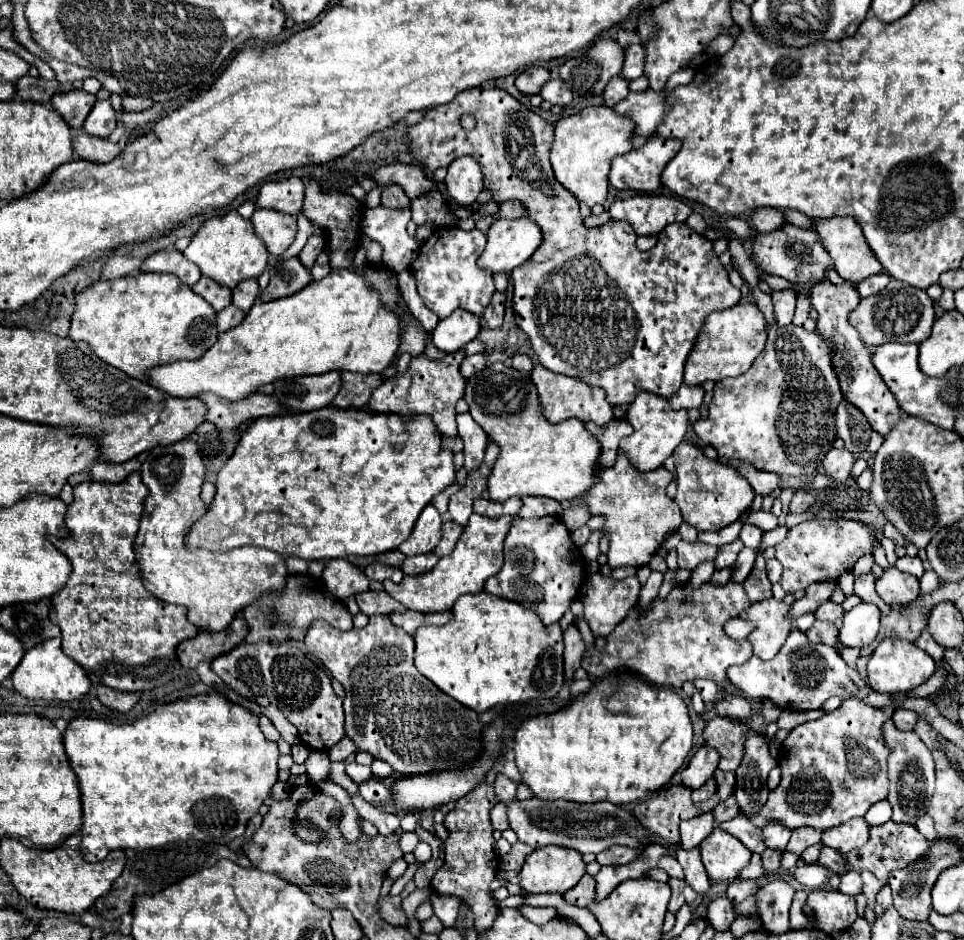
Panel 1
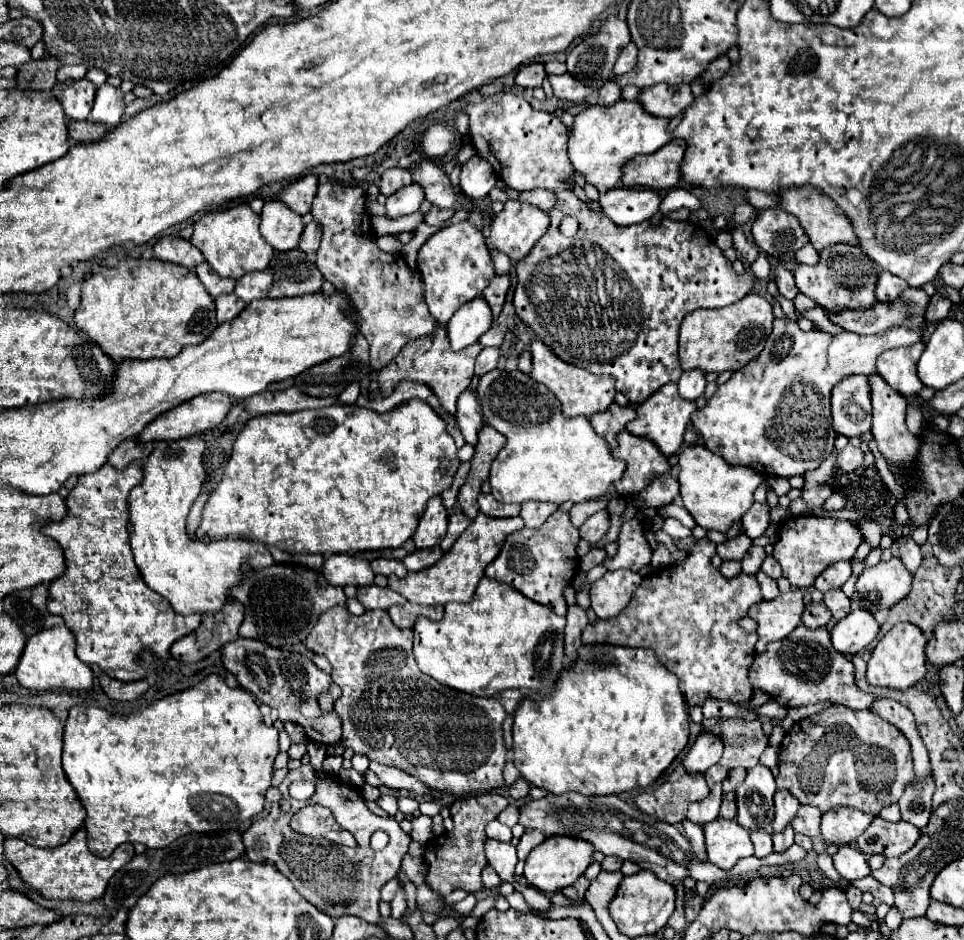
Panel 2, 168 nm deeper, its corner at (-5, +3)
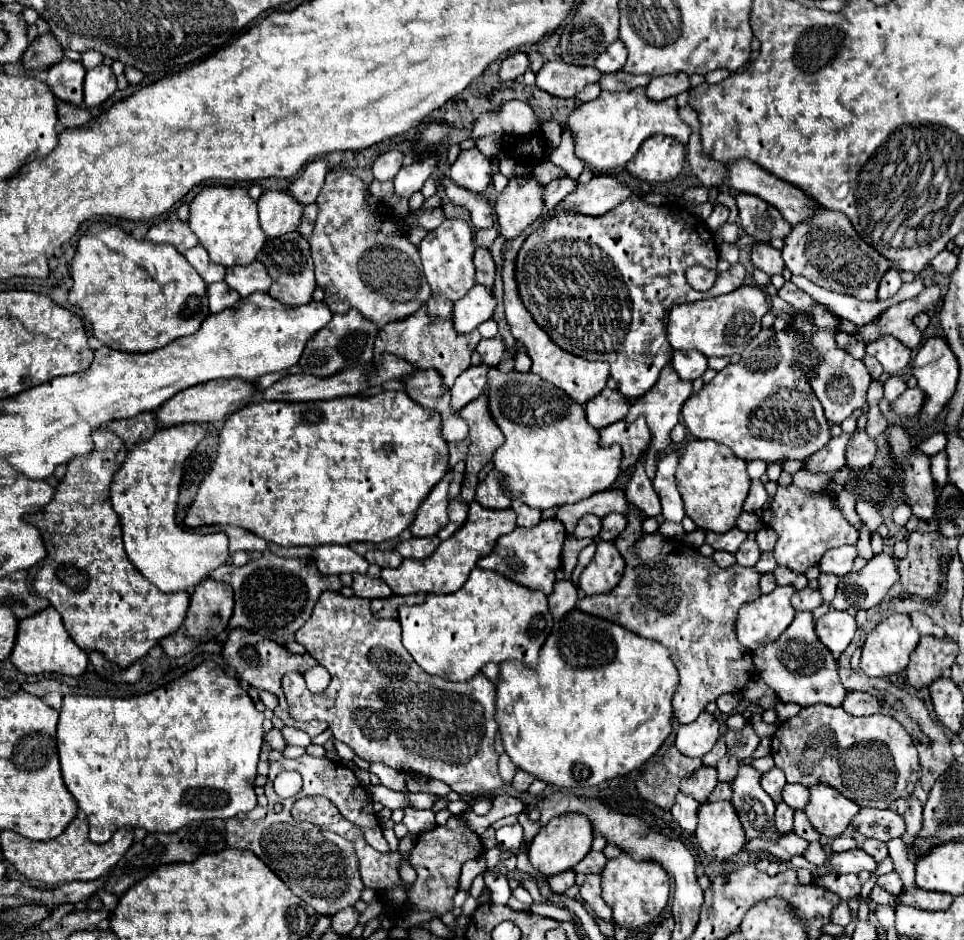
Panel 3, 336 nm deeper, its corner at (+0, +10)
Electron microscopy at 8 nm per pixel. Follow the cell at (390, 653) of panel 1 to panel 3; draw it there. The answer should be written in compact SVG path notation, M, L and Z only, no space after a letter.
M324 591L320 595L320 599L314 605L314 611L312 611L310 619L296 631L296 641L306 647L306 651L330 673L332 679L330 679L330 685L324 691L312 693L307 688L303 674L298 672L286 673L281 684L284 695L286 695L286 701L288 701L288 713L290 713L292 719L296 719L296 721L312 721L312 719L326 721L328 729L334 733L334 739L346 743L358 757L362 757L366 761L382 761L384 765L388 765L396 771L404 771L404 773L414 771L418 775L444 781L452 791L462 793L466 797L476 797L476 795L482 795L482 793L486 795L488 791L498 791L504 785L504 781L502 781L502 777L498 775L498 769L496 769L498 755L494 751L494 737L498 733L498 725L496 725L496 719L494 719L496 685L486 675L476 673L476 677L472 677L472 681L454 683L454 681L446 681L442 677L434 677L434 675L424 673L424 669L420 669L420 665L416 665L416 661L412 661L412 657L408 657L408 651L404 649L404 645L400 645L400 623L396 619L376 619L370 613L370 601L360 599L356 595L354 597L344 597L338 591Z

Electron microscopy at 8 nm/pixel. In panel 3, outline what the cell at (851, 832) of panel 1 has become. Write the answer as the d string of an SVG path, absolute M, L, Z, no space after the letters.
M816 783L810 785L808 791L810 801L804 813L808 815L812 827L820 835L826 835L830 839L838 837L850 825L850 819L860 811L860 807L854 801L844 799L842 793L838 793L830 785Z

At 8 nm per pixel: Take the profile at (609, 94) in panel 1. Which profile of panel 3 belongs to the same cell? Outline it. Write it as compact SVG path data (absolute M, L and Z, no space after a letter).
M592 83L592 85L588 85L588 87L584 87L580 93L576 93L576 99L578 101L592 101L592 99L596 99L600 95L600 85L598 83Z

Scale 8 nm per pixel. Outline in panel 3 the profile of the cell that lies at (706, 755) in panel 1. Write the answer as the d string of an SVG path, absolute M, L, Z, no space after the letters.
M700 713L696 721L680 725L676 733L676 749L688 757L706 755L720 737L718 721L712 713Z

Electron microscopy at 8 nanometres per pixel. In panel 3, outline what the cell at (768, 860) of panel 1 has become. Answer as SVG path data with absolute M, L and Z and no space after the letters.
M780 801L776 805L776 829L782 833L790 833L792 825L794 825L792 815L794 815L794 809L788 807L784 801Z

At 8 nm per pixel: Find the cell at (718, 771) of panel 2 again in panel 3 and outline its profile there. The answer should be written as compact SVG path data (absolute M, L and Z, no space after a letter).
M718 741L718 743L714 745L714 749L702 757L702 763L704 763L704 765L712 765L712 767L714 767L714 765L716 765L724 755L726 755L726 751L728 751L728 749L726 749L724 741Z

